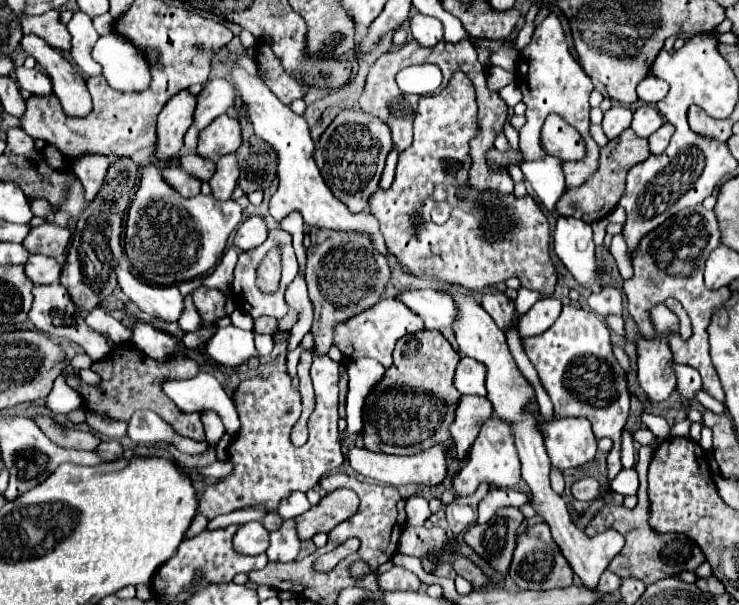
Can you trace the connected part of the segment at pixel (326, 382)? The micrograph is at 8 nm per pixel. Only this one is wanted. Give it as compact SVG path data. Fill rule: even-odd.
M313 354L311 378L316 398L316 410L309 418L309 439L304 446L290 444L290 430L302 411L301 396L292 386L287 372L274 372L270 376L258 376L244 380L236 388L236 410L240 414L242 428L228 446L234 474L212 484L198 496L198 512L208 520L232 510L264 504L270 512L278 508L278 502L294 490L310 490L316 482L342 466L344 456L338 440L338 380L340 362L334 362L328 354Z

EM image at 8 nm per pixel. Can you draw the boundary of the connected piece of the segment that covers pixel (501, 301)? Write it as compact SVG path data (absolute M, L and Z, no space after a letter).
M484 296L482 306L494 318L494 322L504 330L514 320L514 302L508 296Z

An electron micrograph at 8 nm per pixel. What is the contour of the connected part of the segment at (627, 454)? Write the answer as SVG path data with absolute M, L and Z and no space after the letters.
M624 431L622 434L621 462L623 468L633 468L635 464L635 449L633 446L633 435Z

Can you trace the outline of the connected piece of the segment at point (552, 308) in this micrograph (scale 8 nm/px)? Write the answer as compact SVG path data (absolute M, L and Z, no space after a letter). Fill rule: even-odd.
M540 298L518 322L520 336L528 338L534 334L544 332L548 326L554 324L554 320L560 316L562 302L558 298Z

